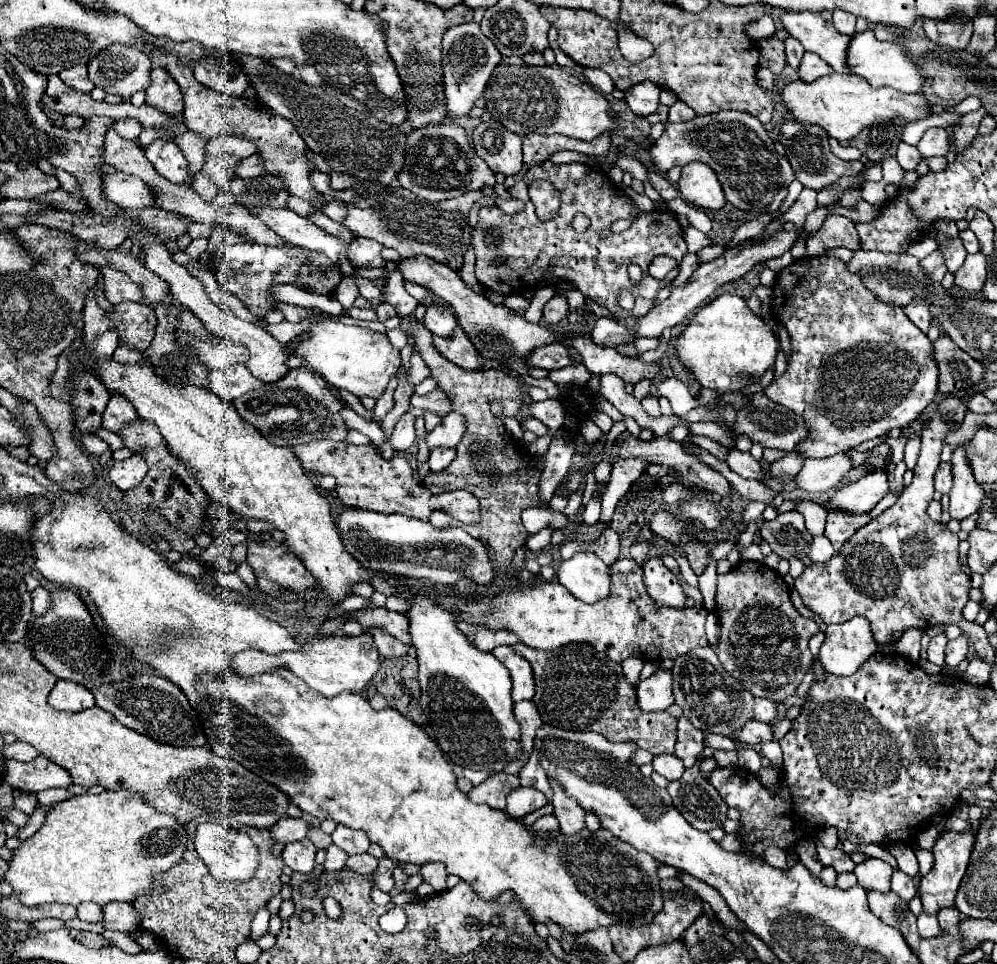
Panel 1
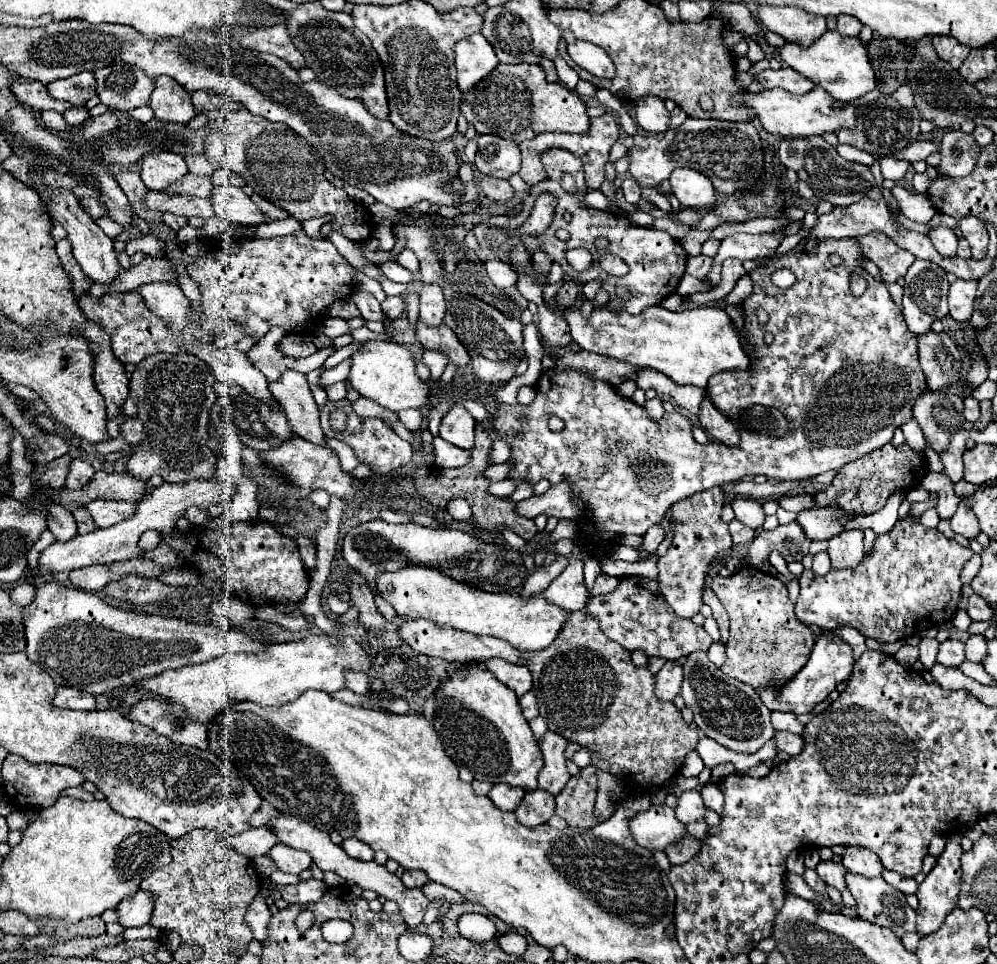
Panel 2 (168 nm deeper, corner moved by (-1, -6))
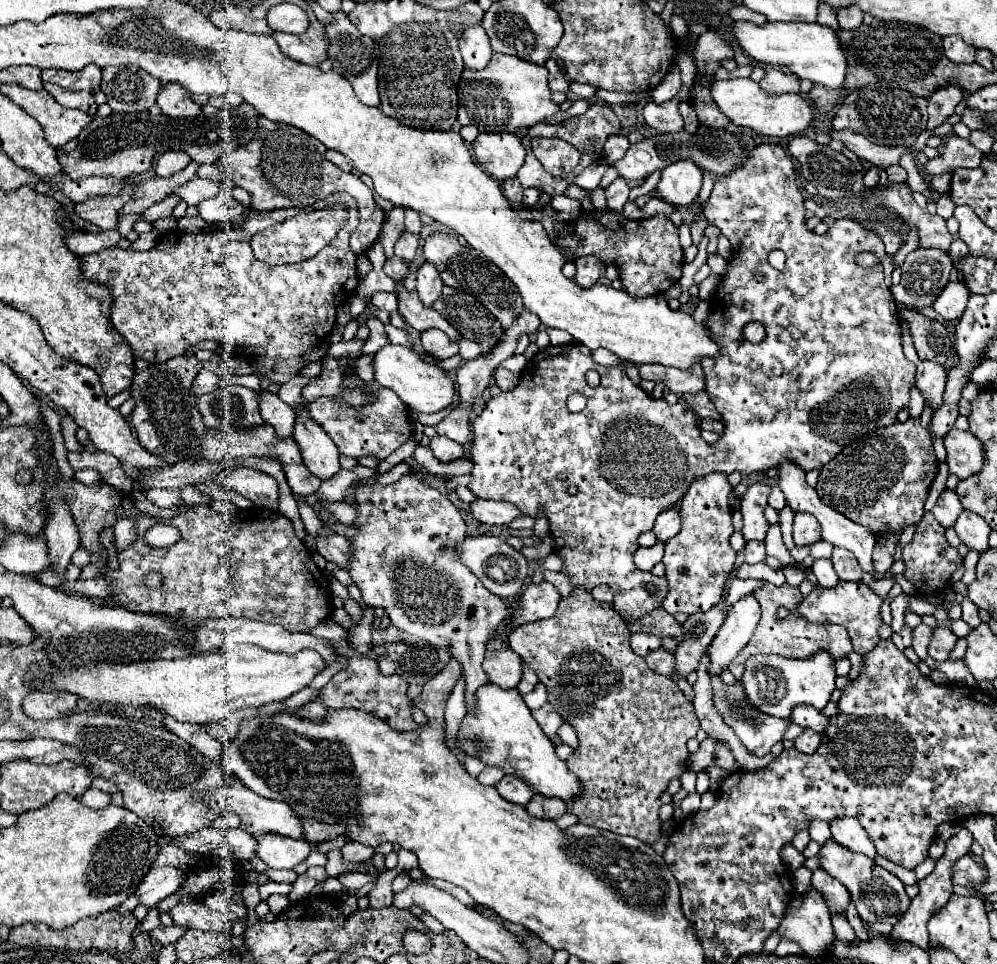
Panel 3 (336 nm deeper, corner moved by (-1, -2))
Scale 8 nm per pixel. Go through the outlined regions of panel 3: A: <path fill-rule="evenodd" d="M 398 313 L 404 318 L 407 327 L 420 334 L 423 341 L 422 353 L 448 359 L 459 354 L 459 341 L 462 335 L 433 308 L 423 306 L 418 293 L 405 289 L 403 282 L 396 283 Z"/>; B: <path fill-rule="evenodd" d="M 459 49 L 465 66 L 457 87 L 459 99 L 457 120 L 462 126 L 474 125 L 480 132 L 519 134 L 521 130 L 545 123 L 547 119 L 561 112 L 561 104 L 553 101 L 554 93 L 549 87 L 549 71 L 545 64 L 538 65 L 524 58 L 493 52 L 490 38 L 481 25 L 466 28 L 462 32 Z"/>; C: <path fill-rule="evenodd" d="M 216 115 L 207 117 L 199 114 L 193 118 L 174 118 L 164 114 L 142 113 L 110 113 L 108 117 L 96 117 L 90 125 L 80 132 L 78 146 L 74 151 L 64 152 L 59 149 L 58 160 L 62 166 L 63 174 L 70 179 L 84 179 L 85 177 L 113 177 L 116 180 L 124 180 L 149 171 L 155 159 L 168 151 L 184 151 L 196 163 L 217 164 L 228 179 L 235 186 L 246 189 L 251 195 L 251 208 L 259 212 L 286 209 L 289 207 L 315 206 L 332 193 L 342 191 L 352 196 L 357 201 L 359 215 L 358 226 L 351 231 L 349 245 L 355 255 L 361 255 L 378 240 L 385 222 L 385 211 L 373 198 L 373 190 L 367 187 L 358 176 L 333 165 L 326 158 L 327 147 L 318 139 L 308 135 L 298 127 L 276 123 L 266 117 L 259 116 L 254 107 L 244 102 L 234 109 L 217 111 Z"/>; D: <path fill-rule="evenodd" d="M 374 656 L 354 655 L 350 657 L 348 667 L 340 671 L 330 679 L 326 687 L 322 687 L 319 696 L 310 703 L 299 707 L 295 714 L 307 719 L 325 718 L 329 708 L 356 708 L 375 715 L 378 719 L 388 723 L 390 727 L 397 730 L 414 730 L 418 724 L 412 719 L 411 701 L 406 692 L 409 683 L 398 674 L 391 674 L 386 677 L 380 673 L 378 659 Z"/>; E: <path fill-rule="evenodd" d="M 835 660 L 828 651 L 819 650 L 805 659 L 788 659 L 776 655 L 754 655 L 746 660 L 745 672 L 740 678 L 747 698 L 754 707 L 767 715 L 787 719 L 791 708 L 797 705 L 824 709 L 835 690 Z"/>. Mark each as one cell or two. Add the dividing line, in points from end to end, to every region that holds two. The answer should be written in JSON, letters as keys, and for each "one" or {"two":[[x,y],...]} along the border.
{"A":{"two":[[420,335],[426,329],[437,328],[452,341],[458,342]]},"B":{"two":[[493,52],[491,59],[479,70],[465,68]]},"C":{"two":[[259,116],[256,120],[254,138],[227,150],[217,163]]},"D":"one","E":"one"}

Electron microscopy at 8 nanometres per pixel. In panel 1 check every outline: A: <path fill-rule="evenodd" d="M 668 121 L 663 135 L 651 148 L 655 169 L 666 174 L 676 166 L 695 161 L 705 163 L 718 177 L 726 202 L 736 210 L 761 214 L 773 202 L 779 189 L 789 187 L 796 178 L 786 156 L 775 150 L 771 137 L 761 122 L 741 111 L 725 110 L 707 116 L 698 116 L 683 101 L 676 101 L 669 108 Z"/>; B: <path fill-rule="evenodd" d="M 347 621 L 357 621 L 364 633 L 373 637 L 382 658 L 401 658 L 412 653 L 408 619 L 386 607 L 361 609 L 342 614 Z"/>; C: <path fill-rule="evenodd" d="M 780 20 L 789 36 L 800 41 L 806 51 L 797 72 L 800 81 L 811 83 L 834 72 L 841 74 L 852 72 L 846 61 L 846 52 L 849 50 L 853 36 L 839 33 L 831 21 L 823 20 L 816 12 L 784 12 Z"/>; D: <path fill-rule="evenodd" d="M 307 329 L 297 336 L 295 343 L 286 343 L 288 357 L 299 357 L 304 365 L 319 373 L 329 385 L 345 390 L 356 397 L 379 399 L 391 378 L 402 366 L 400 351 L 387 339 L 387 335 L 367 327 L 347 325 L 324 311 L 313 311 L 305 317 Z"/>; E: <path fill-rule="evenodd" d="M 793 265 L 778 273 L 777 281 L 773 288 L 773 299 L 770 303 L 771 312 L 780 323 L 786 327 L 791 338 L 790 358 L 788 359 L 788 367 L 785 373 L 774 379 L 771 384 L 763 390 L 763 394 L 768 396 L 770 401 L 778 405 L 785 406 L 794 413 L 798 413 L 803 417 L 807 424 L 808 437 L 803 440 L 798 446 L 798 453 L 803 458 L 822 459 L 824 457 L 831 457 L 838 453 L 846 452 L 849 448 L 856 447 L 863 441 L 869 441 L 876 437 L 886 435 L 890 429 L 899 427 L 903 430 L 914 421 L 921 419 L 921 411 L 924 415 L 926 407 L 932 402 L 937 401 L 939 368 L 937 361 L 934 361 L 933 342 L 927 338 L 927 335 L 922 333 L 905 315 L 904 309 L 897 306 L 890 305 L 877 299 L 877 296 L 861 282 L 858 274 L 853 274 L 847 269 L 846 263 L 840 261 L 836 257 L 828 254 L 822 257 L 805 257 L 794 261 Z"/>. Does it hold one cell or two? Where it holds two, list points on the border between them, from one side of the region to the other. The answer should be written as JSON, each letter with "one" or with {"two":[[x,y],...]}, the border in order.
{"A":{"two":[[697,116],[681,122],[668,121]]},"B":{"two":[[368,632],[371,628],[382,628],[410,647]]},"C":{"two":[[806,52],[815,52],[834,71]]},"D":"one","E":"one"}

